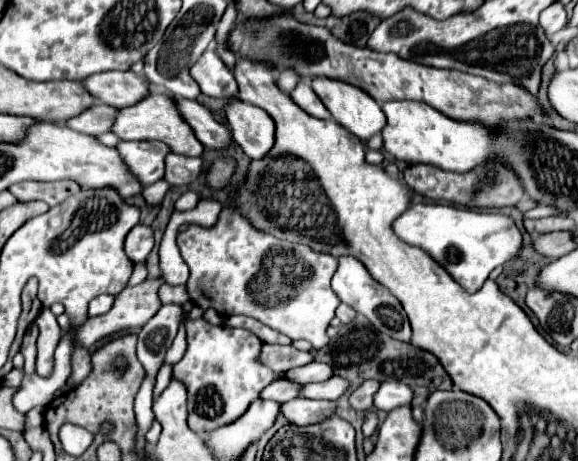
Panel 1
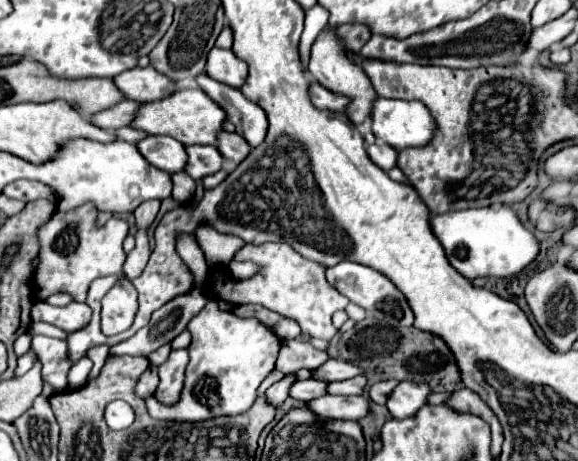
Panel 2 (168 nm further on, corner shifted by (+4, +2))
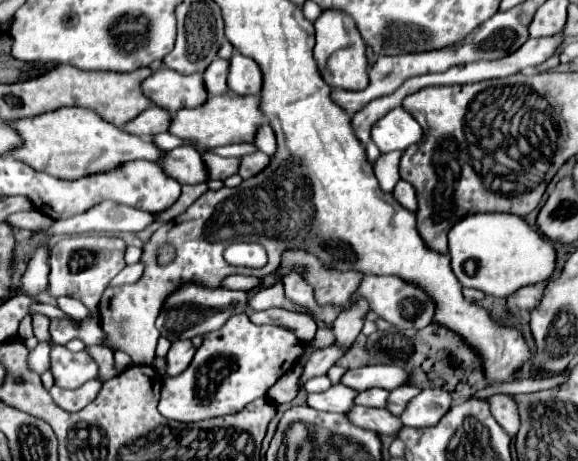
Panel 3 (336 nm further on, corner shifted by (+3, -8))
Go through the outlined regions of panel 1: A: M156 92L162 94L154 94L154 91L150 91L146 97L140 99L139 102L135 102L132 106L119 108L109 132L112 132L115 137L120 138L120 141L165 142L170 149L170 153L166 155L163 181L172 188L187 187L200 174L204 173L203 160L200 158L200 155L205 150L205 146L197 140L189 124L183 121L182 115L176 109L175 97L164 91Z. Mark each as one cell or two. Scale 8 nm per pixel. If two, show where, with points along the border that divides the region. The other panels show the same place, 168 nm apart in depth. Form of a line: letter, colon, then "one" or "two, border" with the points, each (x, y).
A: two, border (170, 153), (175, 152), (182, 155), (199, 157)

